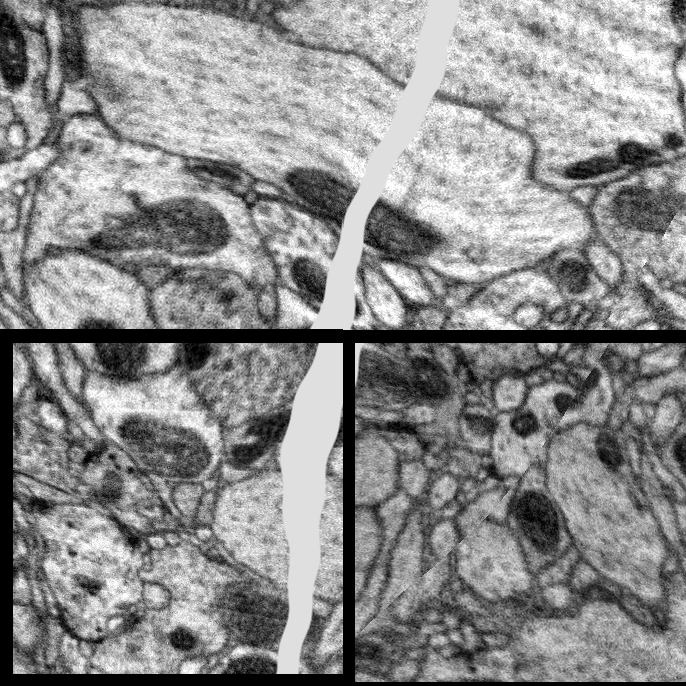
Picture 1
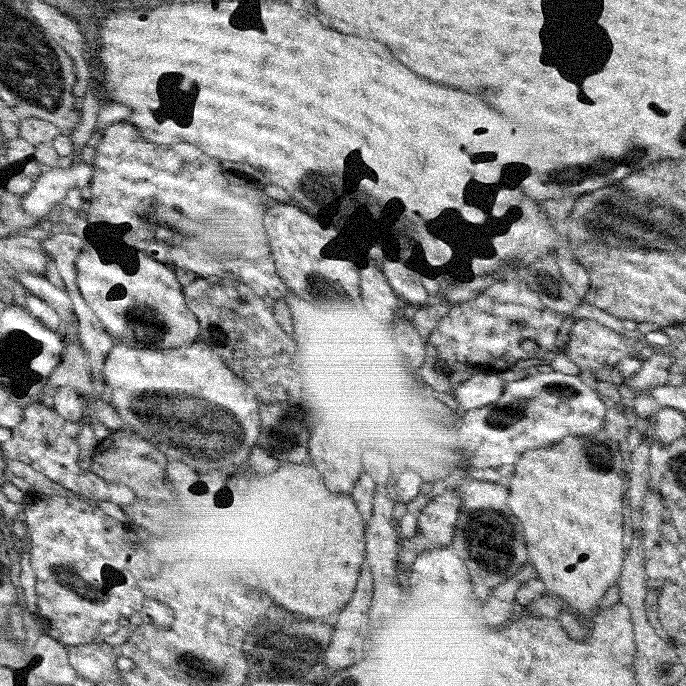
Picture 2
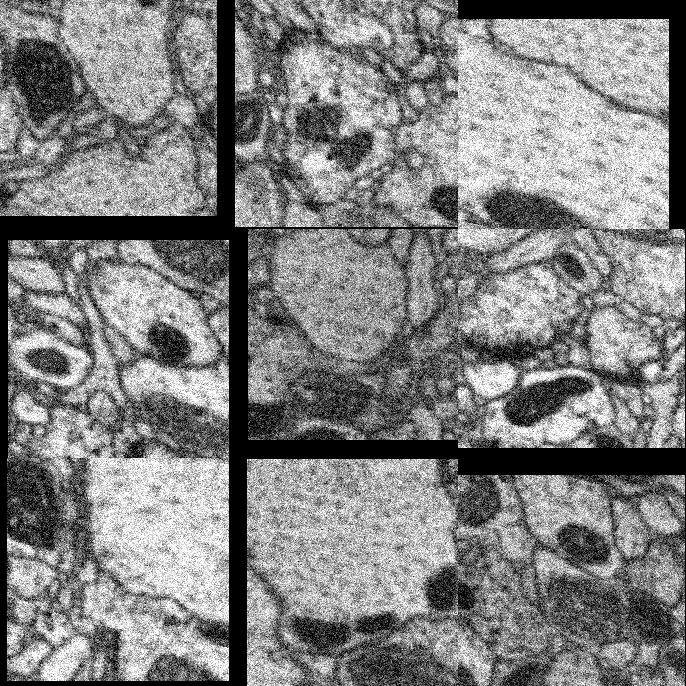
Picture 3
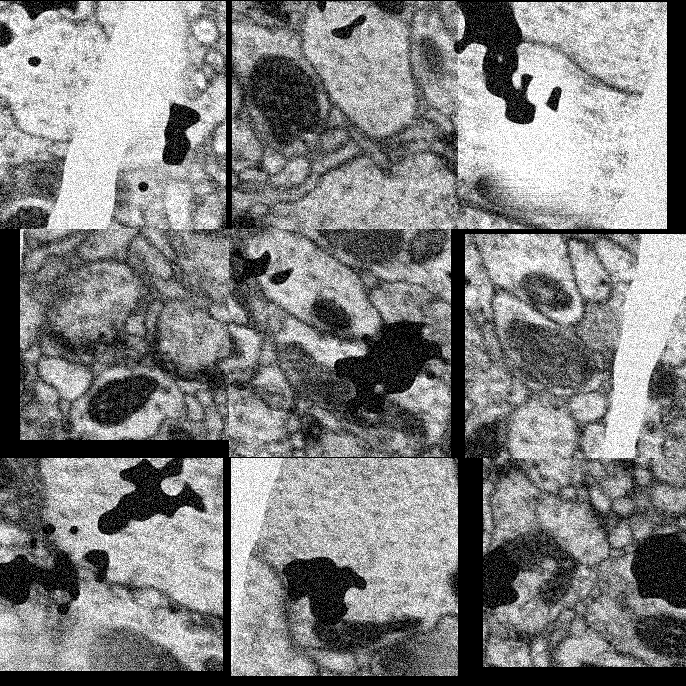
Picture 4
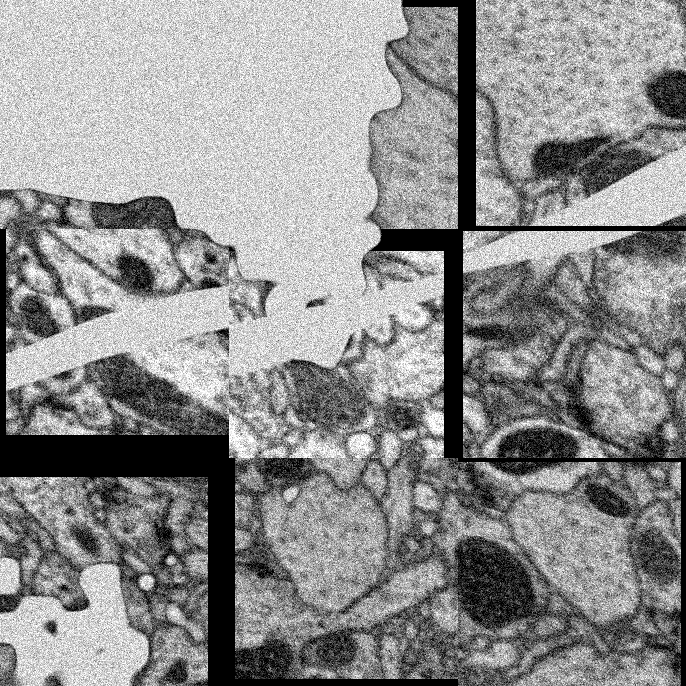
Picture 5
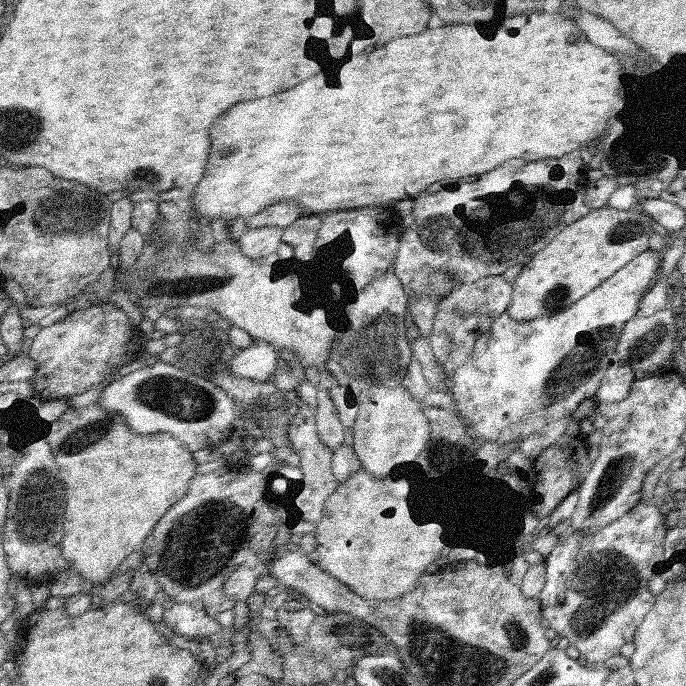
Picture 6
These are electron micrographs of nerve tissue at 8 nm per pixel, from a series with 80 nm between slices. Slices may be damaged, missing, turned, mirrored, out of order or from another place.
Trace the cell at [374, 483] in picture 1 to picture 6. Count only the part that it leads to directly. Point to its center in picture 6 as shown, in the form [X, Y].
[391, 428]

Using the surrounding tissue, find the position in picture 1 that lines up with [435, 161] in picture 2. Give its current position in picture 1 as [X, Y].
[434, 169]

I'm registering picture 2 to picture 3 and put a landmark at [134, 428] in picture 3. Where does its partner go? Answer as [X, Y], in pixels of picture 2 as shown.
[102, 424]

